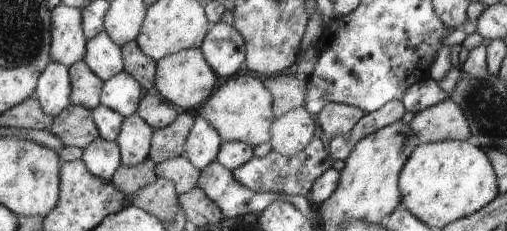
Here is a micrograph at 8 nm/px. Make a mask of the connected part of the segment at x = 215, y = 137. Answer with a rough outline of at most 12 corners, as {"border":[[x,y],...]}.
{"border":[[196,113],[184,155],[200,171],[224,144],[220,133]]}

